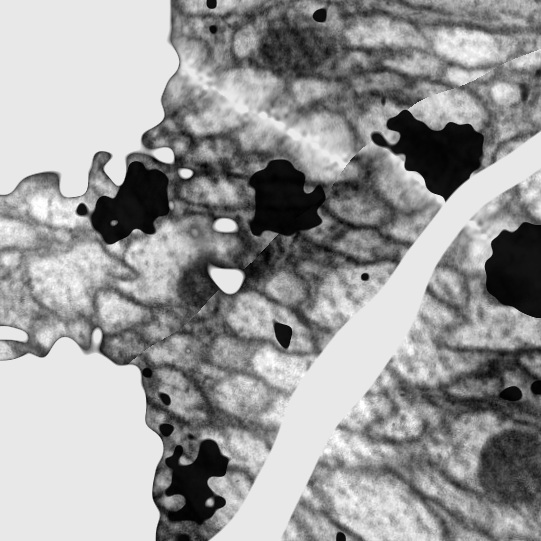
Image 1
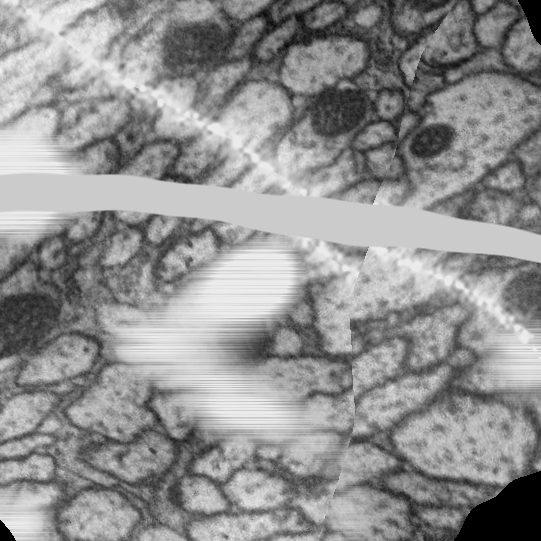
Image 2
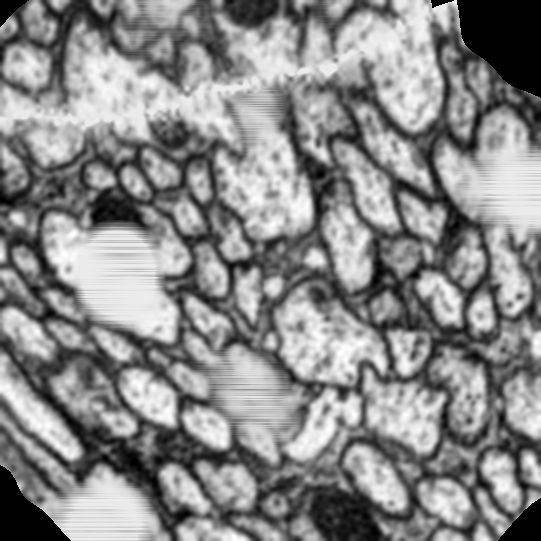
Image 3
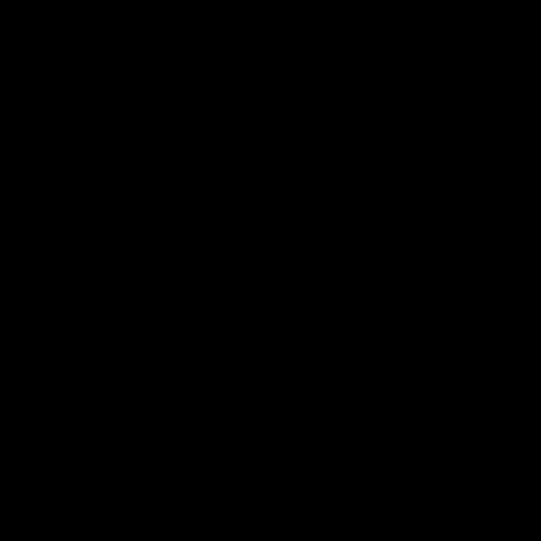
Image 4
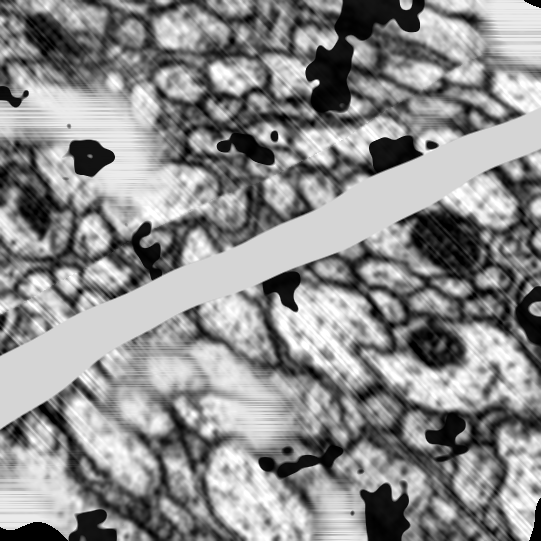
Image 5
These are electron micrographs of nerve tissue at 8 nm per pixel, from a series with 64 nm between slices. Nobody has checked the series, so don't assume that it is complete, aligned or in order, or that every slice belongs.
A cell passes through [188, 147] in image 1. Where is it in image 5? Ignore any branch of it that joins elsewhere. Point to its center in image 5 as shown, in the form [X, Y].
[178, 82]

